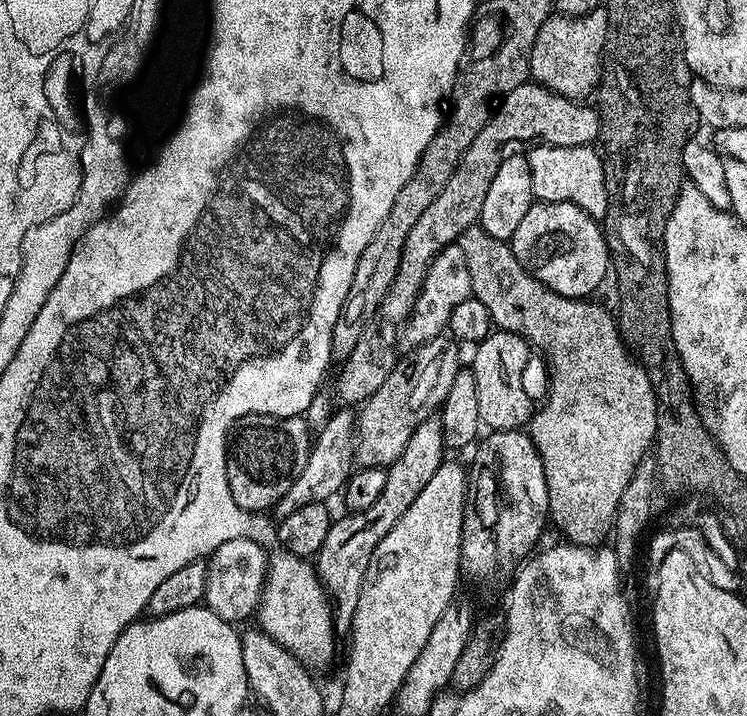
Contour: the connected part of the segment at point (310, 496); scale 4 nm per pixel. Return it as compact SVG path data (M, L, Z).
M348 410L333 411L330 422L326 422L326 430L315 433L311 441L307 464L302 473L294 480L294 484L274 506L276 514L286 516L299 507L312 504L327 503L331 497L336 497L343 491L349 476L354 470L354 442L356 441L356 416Z

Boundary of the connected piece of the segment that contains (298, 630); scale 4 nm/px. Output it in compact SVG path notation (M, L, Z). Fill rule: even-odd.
M281 548L274 550L269 553L268 573L257 608L257 625L268 637L290 650L305 667L315 668L326 663L334 654L336 628L330 598L315 567L305 557L292 555Z

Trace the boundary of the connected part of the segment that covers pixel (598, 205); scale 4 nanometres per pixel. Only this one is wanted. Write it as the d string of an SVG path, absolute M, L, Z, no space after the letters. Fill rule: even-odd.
M541 144L529 147L526 155L530 166L532 195L537 201L546 204L570 202L586 210L586 214L597 218L607 217L610 197L607 192L607 183L604 180L604 162L595 147L587 144L582 146Z

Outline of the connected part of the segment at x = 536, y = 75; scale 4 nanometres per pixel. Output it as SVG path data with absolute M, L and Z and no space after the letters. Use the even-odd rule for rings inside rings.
M598 7L585 16L570 17L553 14L546 22L542 22L542 30L538 30L538 38L534 42L534 50L530 54L530 76L537 84L542 84L552 92L562 94L571 100L583 101L588 95L595 93L602 83L602 69L606 64L608 46L608 13Z

